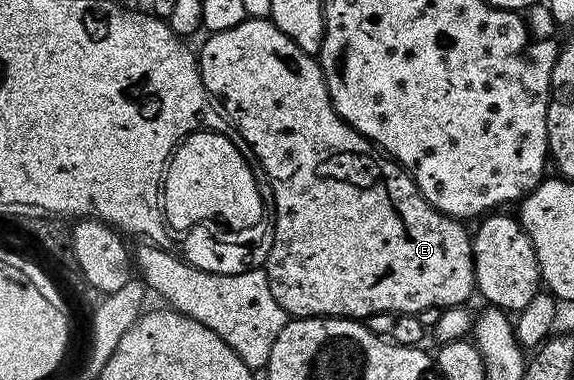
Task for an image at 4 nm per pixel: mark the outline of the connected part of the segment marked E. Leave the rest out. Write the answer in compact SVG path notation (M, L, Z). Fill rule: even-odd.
M247 18L244 22L240 22L240 26L232 26L232 30L220 30L219 32L209 33L205 37L207 40L202 44L202 52L197 53L198 57L198 69L202 75L202 81L206 87L207 92L215 101L222 100L222 108L226 111L228 119L234 123L234 128L240 135L246 139L248 147L254 151L254 156L259 160L261 171L266 172L268 179L270 180L270 191L272 193L272 219L274 225L274 237L272 238L271 250L267 254L266 261L264 263L264 271L266 273L266 285L272 290L272 298L276 298L276 302L286 311L291 317L301 318L304 316L341 316L343 318L365 318L372 314L380 314L381 312L408 312L411 314L419 314L424 310L428 310L429 307L444 308L456 308L467 303L466 299L471 295L472 297L476 292L476 285L474 283L474 246L472 243L471 233L466 232L467 225L463 221L454 219L453 216L445 216L442 212L437 212L431 204L429 204L424 197L422 197L422 191L414 185L414 180L410 176L409 172L398 163L397 160L386 155L385 152L379 150L375 144L368 138L364 138L359 134L353 126L346 124L340 118L340 114L336 114L336 110L332 106L332 98L328 94L328 86L326 85L326 79L322 76L321 63L311 53L300 50L300 46L296 46L296 42L292 42L292 38L288 38L288 34L284 34L279 28L273 24L271 20L267 19L251 19Z

